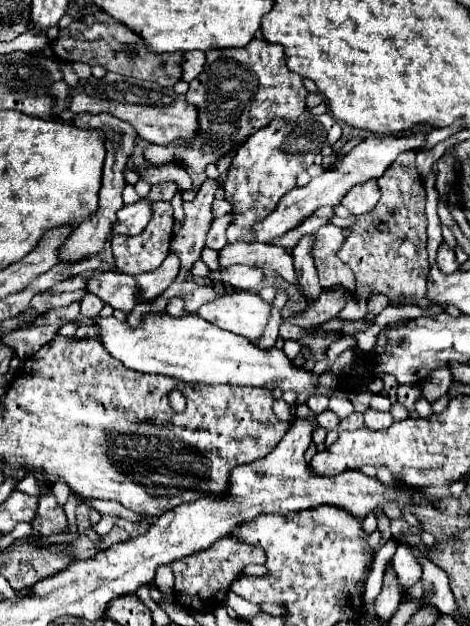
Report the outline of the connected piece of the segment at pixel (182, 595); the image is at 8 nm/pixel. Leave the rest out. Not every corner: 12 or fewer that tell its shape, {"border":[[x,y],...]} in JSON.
{"border":[[220,538],[172,562],[176,602],[214,610],[260,548]]}

